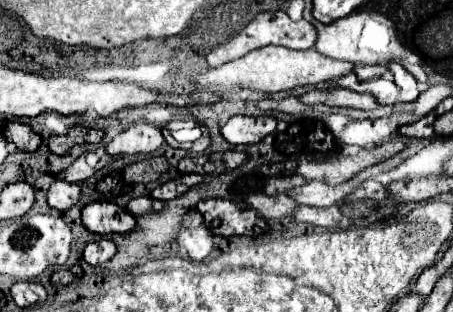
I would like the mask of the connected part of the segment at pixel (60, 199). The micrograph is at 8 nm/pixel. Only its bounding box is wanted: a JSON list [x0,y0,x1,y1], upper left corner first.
[48,182,80,210]

